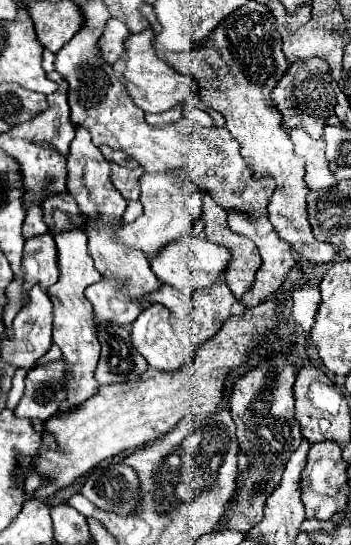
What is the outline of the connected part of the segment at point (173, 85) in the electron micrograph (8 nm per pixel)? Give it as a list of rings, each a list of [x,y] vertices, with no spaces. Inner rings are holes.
[[[153,29],[129,35],[129,39],[125,41],[125,49],[113,69],[119,75],[129,97],[145,113],[161,113],[177,103],[183,103],[189,97],[189,87],[191,93],[197,93],[197,81],[193,77],[169,67],[163,59],[157,57],[157,51],[153,47]]]

